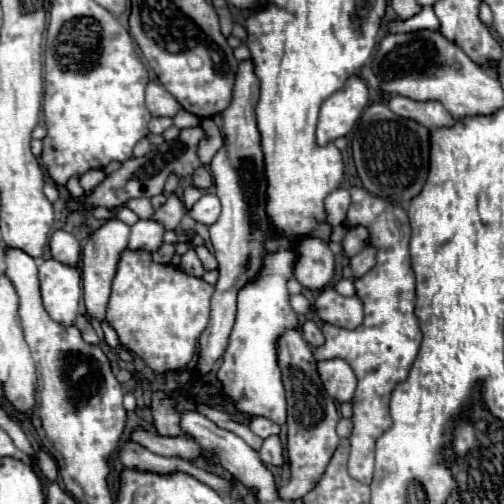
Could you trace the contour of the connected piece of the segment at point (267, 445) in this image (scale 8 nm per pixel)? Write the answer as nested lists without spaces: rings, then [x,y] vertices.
[[[269,436],[263,442],[263,448],[259,450],[259,456],[267,466],[281,466],[283,464],[283,446],[279,442],[279,436]]]

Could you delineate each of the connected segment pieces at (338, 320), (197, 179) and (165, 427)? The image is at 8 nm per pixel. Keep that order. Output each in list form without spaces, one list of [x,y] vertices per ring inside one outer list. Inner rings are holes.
[[[325,288],[317,296],[313,308],[323,322],[329,322],[333,326],[353,330],[363,322],[363,302],[357,296],[345,298],[337,294],[335,288]]]
[[[199,166],[195,172],[193,172],[193,184],[201,190],[207,190],[213,186],[213,176],[211,172],[205,168],[205,166]]]
[[[155,392],[151,396],[151,414],[153,426],[163,436],[187,436],[179,428],[179,410],[175,410],[175,402],[169,400],[163,392]]]

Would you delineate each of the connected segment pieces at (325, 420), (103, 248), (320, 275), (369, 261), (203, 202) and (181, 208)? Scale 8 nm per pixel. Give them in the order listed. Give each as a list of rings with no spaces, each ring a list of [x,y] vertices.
[[[287,330],[279,338],[279,366],[283,372],[283,384],[287,392],[287,458],[291,466],[291,478],[287,484],[279,488],[279,494],[281,494],[281,500],[297,502],[323,476],[339,444],[335,426],[341,416],[337,412],[335,400],[325,392],[321,384],[313,350],[303,340],[299,330]]]
[[[117,218],[105,222],[83,246],[83,256],[81,256],[81,278],[83,278],[83,302],[87,308],[89,318],[97,318],[99,322],[105,320],[105,308],[109,302],[111,294],[111,280],[117,270],[117,262],[121,252],[127,248],[129,240],[129,226]]]
[[[303,238],[297,244],[299,260],[295,264],[295,278],[303,288],[323,290],[335,276],[335,256],[319,238]]]
[[[365,246],[357,256],[351,258],[351,270],[353,270],[353,276],[359,278],[363,276],[365,272],[369,272],[373,266],[375,266],[375,246]]]
[[[205,192],[205,194],[193,204],[193,208],[189,210],[189,216],[191,216],[193,220],[197,220],[197,222],[201,222],[201,224],[207,224],[207,226],[211,226],[211,224],[219,218],[219,214],[221,214],[221,202],[219,202],[219,198],[217,198],[215,194],[211,194],[211,192]]]
[[[173,192],[173,194],[169,194],[167,202],[155,212],[153,220],[161,222],[167,230],[173,230],[173,228],[177,228],[179,220],[181,220],[185,214],[187,214],[187,208],[185,208],[183,200]]]

